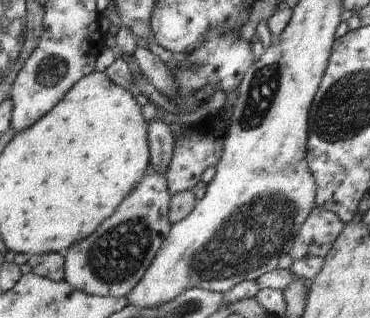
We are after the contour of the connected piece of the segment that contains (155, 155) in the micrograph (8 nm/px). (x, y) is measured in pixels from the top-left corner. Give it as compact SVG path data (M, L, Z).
M151 121L147 124L147 141L149 143L150 164L155 173L167 175L167 167L173 159L175 151L175 137L172 134L173 128L170 128L165 121Z

